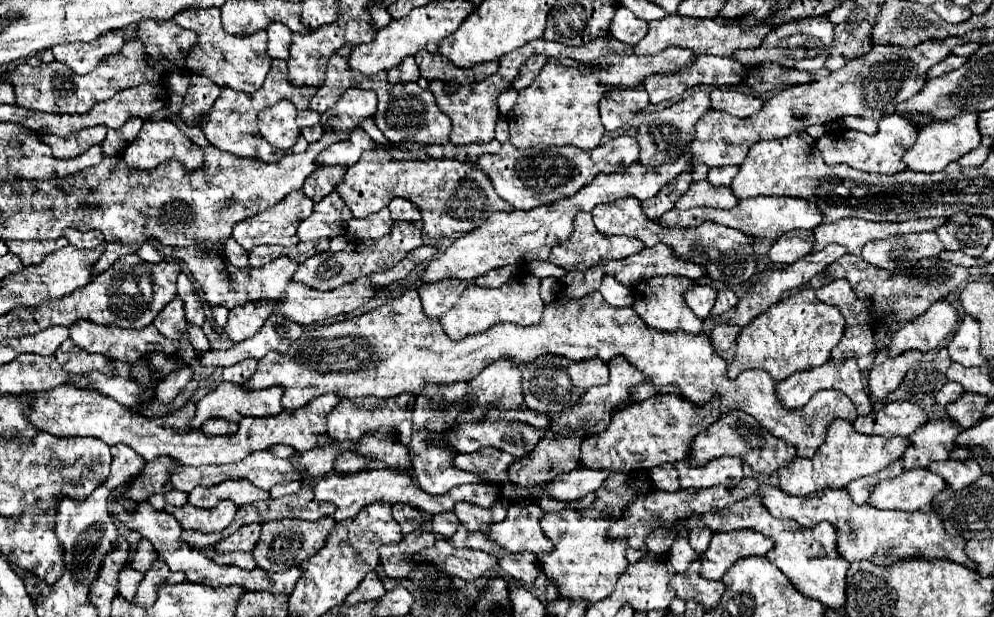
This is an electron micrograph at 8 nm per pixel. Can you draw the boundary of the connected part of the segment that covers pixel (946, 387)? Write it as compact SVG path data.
M947 382L947 384L943 384L943 388L937 392L937 402L939 402L941 406L945 406L945 404L949 404L949 402L955 402L961 394L963 394L961 384Z

